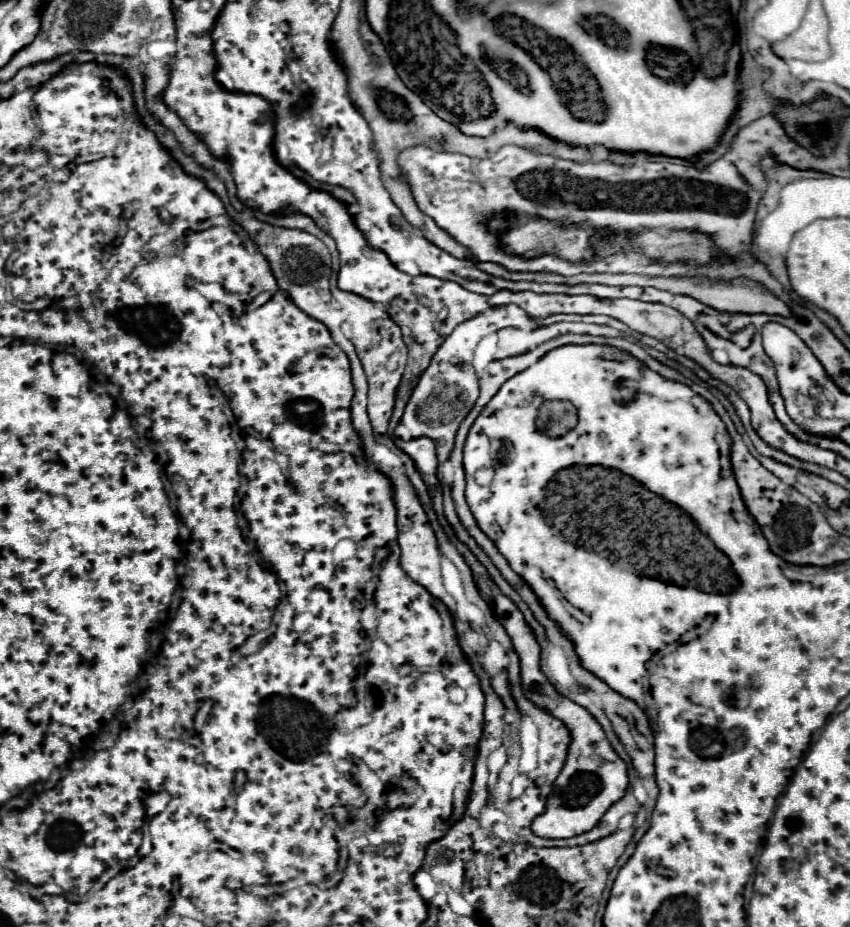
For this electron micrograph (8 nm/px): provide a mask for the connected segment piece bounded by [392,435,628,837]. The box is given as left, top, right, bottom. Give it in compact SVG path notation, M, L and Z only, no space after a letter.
M394 437L394 443L398 449L402 449L404 453L408 453L414 463L416 469L420 471L428 493L432 497L436 515L440 525L444 527L448 539L456 545L456 549L462 553L462 557L466 559L466 563L472 567L474 573L474 581L482 593L482 597L490 603L490 607L494 609L496 619L502 623L502 627L506 629L506 633L510 635L516 653L520 655L520 663L522 663L522 689L526 693L526 697L536 705L546 709L550 715L554 715L556 719L564 721L564 725L570 729L572 733L572 743L568 747L568 757L564 763L564 769L560 771L558 779L556 779L556 787L552 791L552 795L548 797L548 805L546 811L536 817L536 821L532 823L532 831L540 837L576 837L582 835L586 831L590 831L594 825L598 825L598 821L602 819L602 815L608 811L610 805L614 805L618 799L622 799L626 795L628 789L628 769L626 763L616 755L616 751L612 749L610 741L606 739L600 723L578 703L566 699L564 695L560 695L556 691L556 687L546 679L546 675L540 669L540 645L534 637L534 631L530 629L530 625L524 621L524 615L520 613L520 609L514 605L512 599L508 599L506 595L502 595L502 591L498 589L498 585L490 579L486 567L476 559L476 555L454 535L452 525L446 521L444 511L442 511L442 491L440 491L440 483L436 479L436 469L438 469L438 459L436 459L436 447L432 439L420 437L420 439L410 439L410 441L402 441L400 437Z

